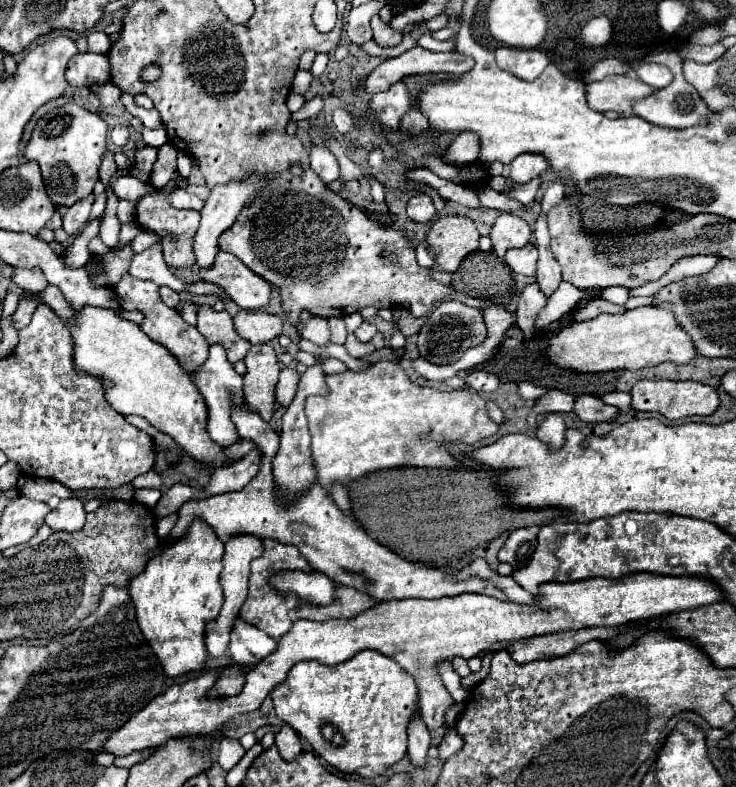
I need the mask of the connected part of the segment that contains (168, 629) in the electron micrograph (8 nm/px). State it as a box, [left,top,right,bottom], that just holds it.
[130,520,224,676]

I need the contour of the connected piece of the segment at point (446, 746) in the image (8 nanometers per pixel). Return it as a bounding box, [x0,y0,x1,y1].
[438,728,464,760]

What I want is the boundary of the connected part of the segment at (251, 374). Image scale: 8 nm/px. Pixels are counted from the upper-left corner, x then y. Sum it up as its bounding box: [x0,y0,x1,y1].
[244,344,280,420]

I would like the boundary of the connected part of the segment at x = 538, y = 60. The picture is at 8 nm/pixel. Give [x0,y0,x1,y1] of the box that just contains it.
[496,46,550,80]

